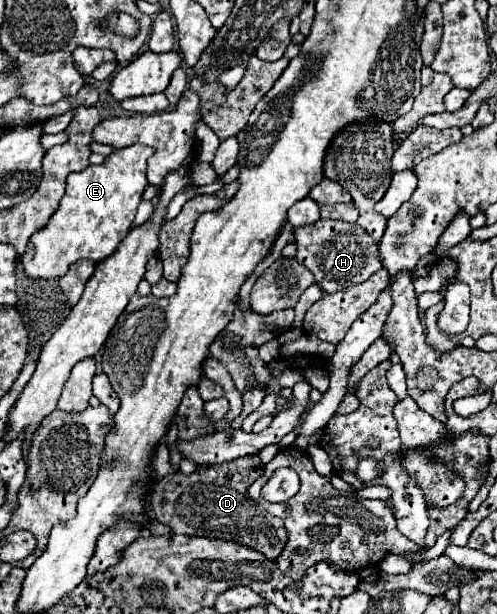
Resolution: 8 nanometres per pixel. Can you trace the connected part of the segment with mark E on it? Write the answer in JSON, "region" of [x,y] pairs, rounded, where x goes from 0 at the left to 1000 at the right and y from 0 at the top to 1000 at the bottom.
{"region":[[[268,235],[227,248],[199,270],[175,270],[167,280],[139,283],[119,339],[99,355],[99,365],[62,388],[54,410],[42,417],[54,450],[123,453],[139,433],[163,420],[187,427],[219,420],[264,375],[272,342],[296,303],[296,257],[308,254],[308,248],[304,238]]]}

